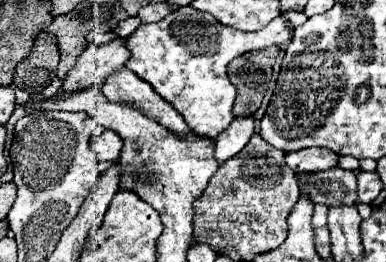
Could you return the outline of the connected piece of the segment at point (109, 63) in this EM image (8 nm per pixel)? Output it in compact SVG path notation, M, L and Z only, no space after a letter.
M116 37L104 45L90 43L80 55L74 69L70 69L68 77L62 81L60 89L82 89L100 85L108 73L122 69L130 59L130 51L126 49L126 37Z

